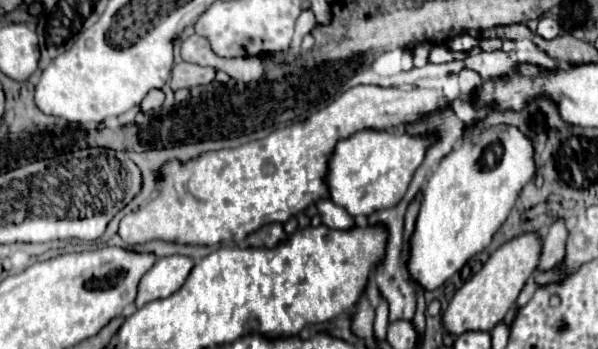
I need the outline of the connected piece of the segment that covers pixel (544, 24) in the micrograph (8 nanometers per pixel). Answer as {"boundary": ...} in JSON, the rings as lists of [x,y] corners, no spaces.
{"boundary":[[[542,17],[540,23],[538,23],[538,31],[536,31],[540,37],[544,39],[554,39],[558,33],[560,33],[560,25],[556,19],[552,17]]]}

